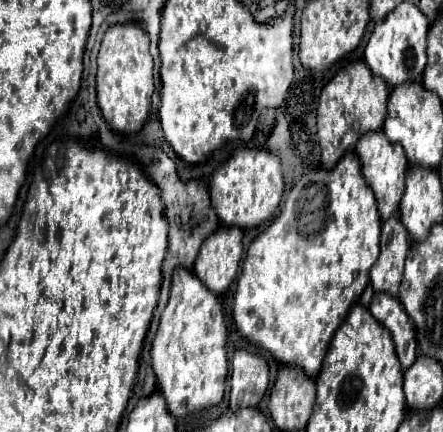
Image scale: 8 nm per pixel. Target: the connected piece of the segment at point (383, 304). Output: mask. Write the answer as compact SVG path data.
M376 293L370 303L372 317L390 331L396 355L400 359L400 367L408 369L416 357L416 337L414 337L414 325L410 317L406 317L406 311L402 309L402 303L396 297L390 297L388 293Z

